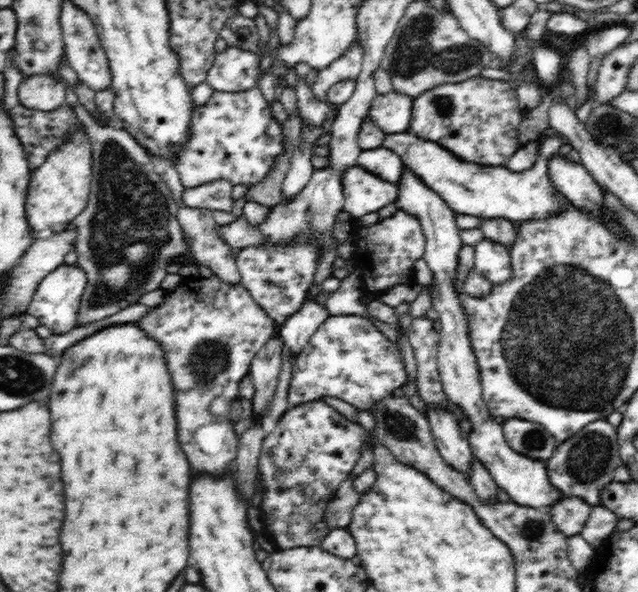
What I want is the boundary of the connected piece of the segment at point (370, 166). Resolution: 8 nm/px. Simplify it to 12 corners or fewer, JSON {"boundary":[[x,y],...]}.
{"boundary":[[384,146],[363,150],[357,165],[395,186],[402,160]]}

